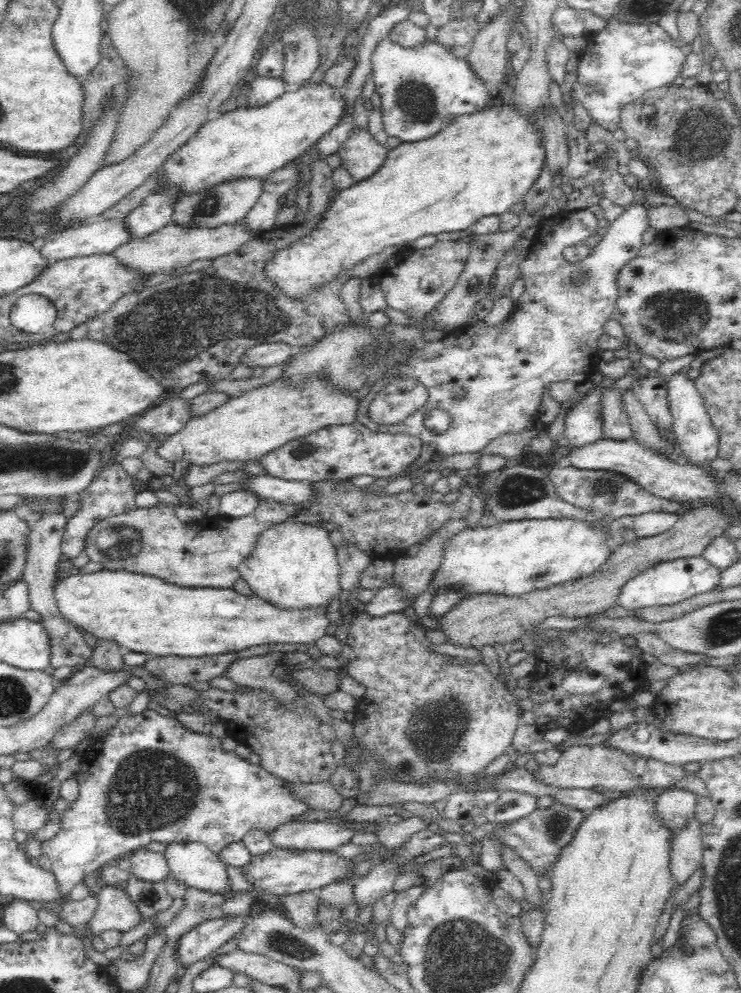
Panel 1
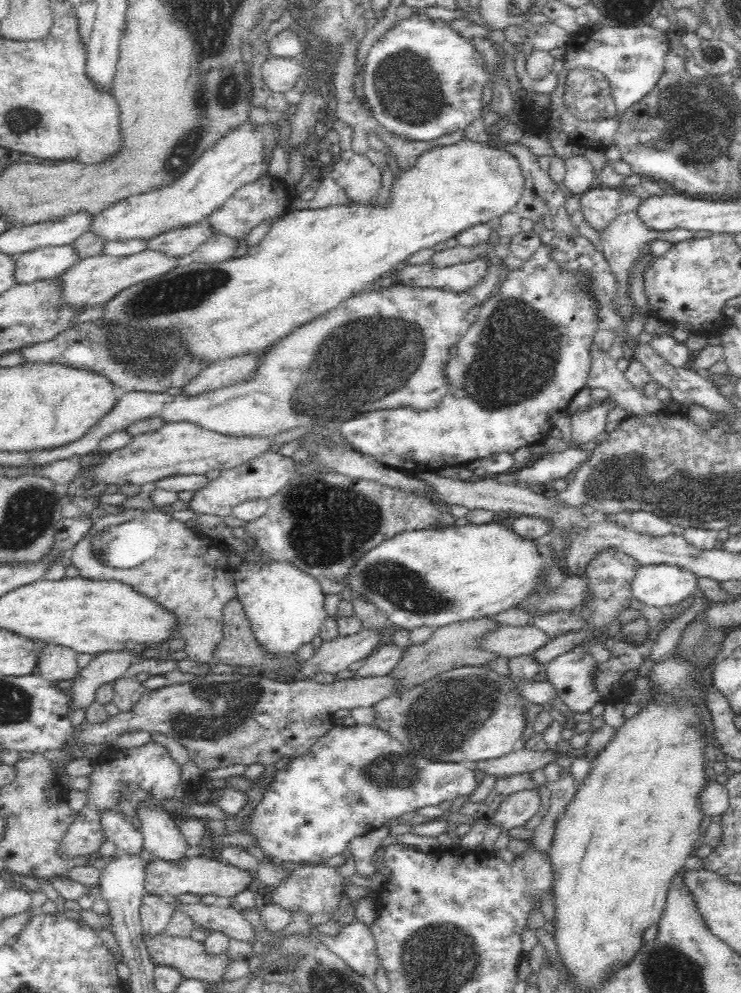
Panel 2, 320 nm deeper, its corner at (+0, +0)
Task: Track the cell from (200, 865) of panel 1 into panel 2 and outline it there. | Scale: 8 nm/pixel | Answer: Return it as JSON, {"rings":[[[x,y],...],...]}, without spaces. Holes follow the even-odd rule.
{"rings":[[[138,810],[144,847],[154,859],[170,864],[182,864],[193,852],[177,827],[176,820],[166,812]]]}

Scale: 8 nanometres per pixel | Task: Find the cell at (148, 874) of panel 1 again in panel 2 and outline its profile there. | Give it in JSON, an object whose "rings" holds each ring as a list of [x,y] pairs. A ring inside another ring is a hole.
{"rings":[[[116,813],[102,814],[102,818],[107,840],[114,843],[120,853],[139,856],[138,854],[144,850],[144,840],[140,830],[136,830],[124,816],[118,816]]]}

